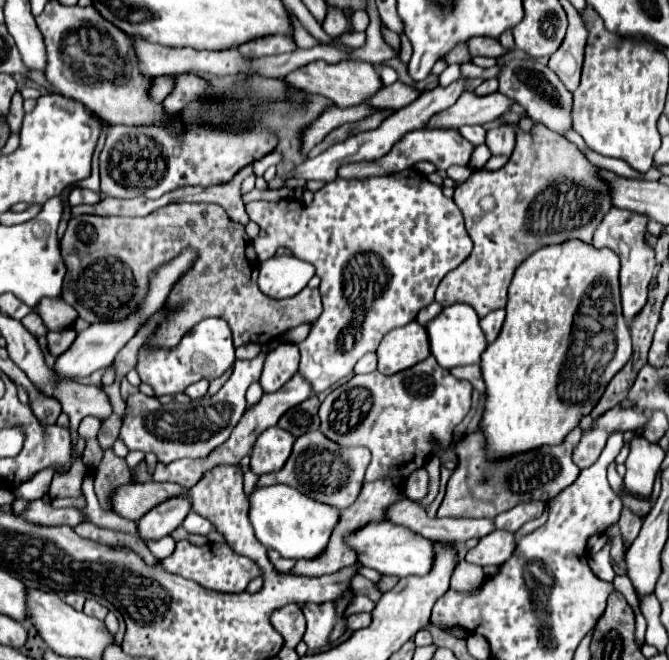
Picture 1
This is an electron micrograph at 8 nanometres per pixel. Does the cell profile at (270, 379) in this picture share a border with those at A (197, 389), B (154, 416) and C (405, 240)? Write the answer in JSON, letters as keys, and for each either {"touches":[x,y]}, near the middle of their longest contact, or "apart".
{"A":"apart","B":{"touches":[263,366]},"C":{"touches":[300,357]}}

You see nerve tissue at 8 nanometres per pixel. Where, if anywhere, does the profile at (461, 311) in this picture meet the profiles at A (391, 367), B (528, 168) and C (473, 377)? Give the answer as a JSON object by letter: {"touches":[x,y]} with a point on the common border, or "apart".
{"A":{"touches":[427,340]},"B":{"touches":[468,306]},"C":{"touches":[463,365]}}

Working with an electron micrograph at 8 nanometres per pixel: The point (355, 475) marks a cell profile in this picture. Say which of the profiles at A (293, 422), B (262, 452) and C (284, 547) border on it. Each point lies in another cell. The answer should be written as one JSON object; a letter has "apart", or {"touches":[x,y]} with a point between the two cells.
{"A":{"touches":[306,433]},"B":{"touches":[284,463]},"C":{"touches":[301,493]}}

